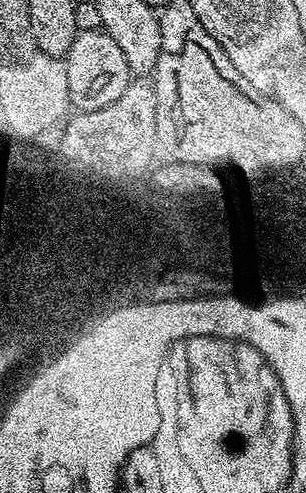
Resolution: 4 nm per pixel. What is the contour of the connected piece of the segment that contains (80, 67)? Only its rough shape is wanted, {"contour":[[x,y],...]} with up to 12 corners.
{"contour":[[101,28],[64,57],[77,112],[111,106],[131,82],[123,50]]}

